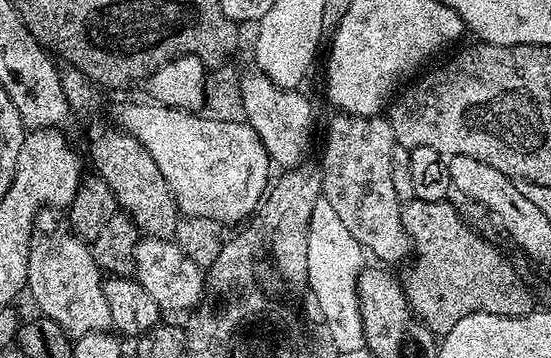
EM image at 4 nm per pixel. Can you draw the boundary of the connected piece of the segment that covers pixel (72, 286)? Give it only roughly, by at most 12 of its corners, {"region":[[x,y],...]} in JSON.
{"region":[[33,239],[27,295],[75,338],[112,328],[91,247]]}

